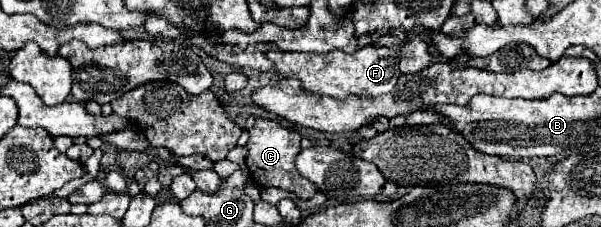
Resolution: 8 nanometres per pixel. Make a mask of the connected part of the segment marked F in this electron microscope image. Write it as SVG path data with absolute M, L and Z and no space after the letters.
M364 46L358 48L352 54L346 52L328 52L328 54L316 54L316 52L282 52L282 50L270 50L266 54L272 62L276 72L280 72L284 78L298 78L302 82L302 88L320 96L380 96L388 94L398 78L398 58L394 52L390 52L386 46Z

